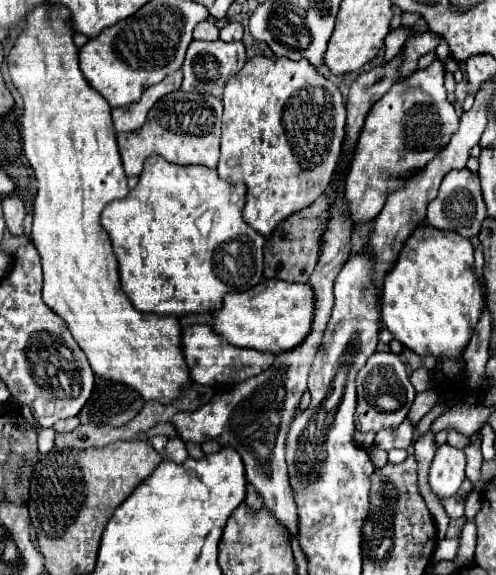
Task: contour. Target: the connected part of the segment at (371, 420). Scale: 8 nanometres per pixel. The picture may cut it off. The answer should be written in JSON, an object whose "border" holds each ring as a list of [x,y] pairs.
{"border":[[[359,398],[357,402],[357,428],[361,432],[379,432],[381,428],[395,428],[407,418],[409,406],[401,406],[395,412],[385,412],[369,404],[367,398]]]}

